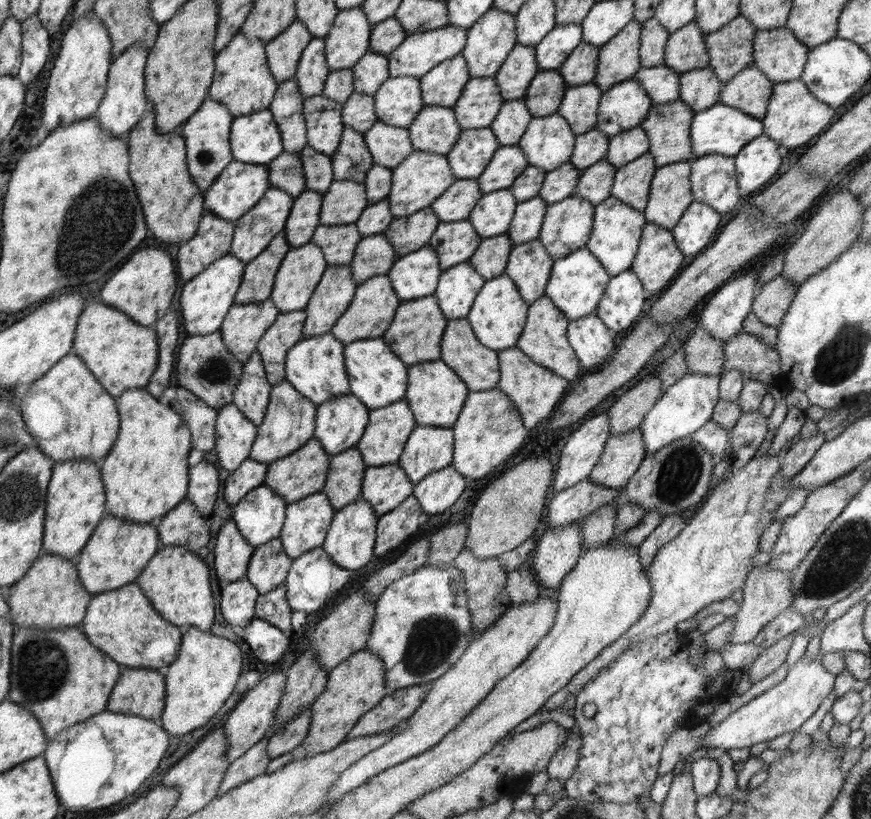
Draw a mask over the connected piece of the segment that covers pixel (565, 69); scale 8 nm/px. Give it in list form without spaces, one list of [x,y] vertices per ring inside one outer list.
[[[587,42],[572,50],[568,58],[557,68],[568,87],[592,83],[598,66],[599,47]]]

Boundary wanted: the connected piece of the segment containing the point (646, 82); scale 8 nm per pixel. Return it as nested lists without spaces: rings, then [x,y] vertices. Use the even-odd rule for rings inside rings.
[[[640,67],[633,76],[656,103],[666,104],[679,99],[680,72],[666,67]]]

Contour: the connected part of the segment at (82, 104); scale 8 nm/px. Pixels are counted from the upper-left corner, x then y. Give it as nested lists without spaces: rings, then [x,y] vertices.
[[[91,11],[72,22],[62,37],[60,53],[56,57],[45,90],[41,123],[45,134],[59,126],[94,116],[106,92],[107,74],[111,65],[112,41],[106,27]]]

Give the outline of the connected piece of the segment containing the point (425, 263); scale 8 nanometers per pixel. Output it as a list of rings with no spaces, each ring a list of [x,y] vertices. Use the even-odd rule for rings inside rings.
[[[428,244],[397,258],[387,277],[405,302],[434,294],[442,274],[436,251]]]

